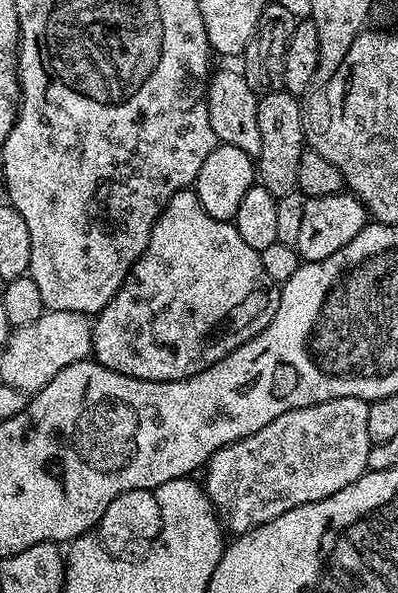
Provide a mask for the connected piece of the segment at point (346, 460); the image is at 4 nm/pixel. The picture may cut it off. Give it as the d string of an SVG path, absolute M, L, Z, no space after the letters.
M335 398L306 408L294 408L278 416L278 420L270 420L262 432L254 432L254 436L246 436L214 452L203 471L202 485L223 525L239 536L270 520L278 520L290 508L326 500L326 496L342 492L346 484L354 484L368 470L368 453L373 444L370 432L366 432L367 411L368 403L361 398Z

